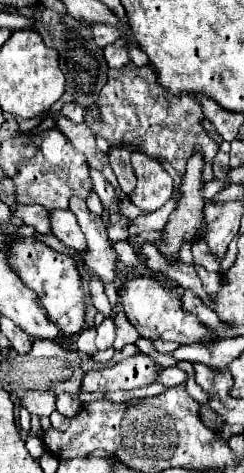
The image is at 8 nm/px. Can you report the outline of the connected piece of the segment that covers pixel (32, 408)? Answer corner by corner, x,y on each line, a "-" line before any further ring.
26,392
20,398
22,406
26,406
26,410
30,414
36,416
50,416
54,412
54,402
56,402
56,394
52,392

